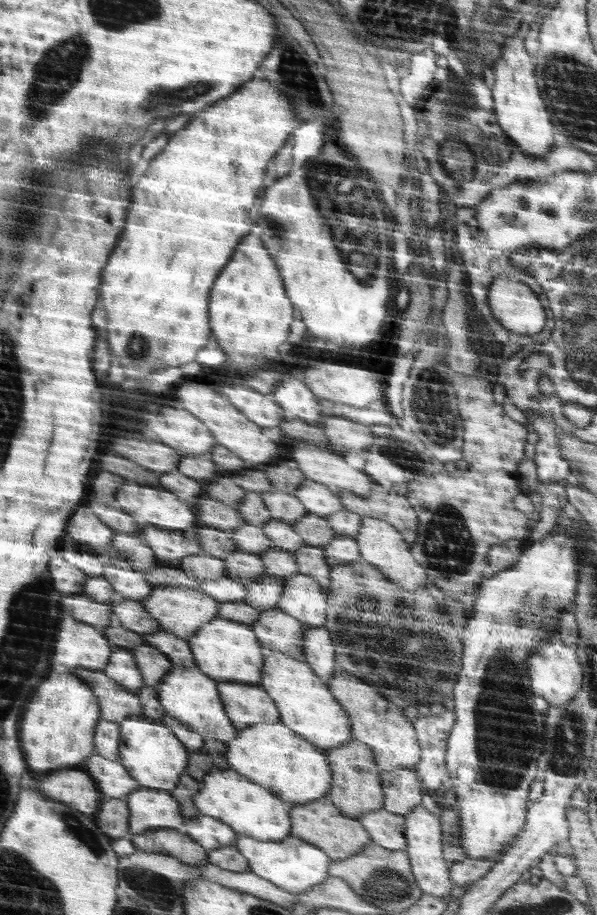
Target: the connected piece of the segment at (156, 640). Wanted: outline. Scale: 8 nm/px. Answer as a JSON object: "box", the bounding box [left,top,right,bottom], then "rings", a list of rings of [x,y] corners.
{"box":[144,631,199,668],"rings":[[[167,631],[144,637],[146,637],[146,644],[158,647],[177,667],[197,668],[199,666],[189,639],[178,637],[176,634]]]}

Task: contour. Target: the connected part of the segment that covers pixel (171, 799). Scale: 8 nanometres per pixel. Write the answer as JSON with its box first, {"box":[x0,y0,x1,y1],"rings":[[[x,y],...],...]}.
{"box":[128,787,188,834],"rings":[[[143,787],[128,796],[132,809],[131,834],[146,834],[156,828],[183,830],[188,818],[184,816],[183,804],[172,791]]]}

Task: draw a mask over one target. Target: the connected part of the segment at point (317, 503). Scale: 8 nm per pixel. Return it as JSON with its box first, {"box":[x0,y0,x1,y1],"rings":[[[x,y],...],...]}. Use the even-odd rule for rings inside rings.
{"box":[293,479,344,517],"rings":[[[306,479],[302,486],[297,486],[293,493],[302,502],[308,512],[317,514],[321,517],[330,516],[338,510],[344,510],[344,505],[338,497],[338,493],[333,492],[333,488]]]}

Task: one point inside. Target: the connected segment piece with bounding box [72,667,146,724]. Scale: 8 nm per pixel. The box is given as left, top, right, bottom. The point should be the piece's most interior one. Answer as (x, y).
(119, 703)

